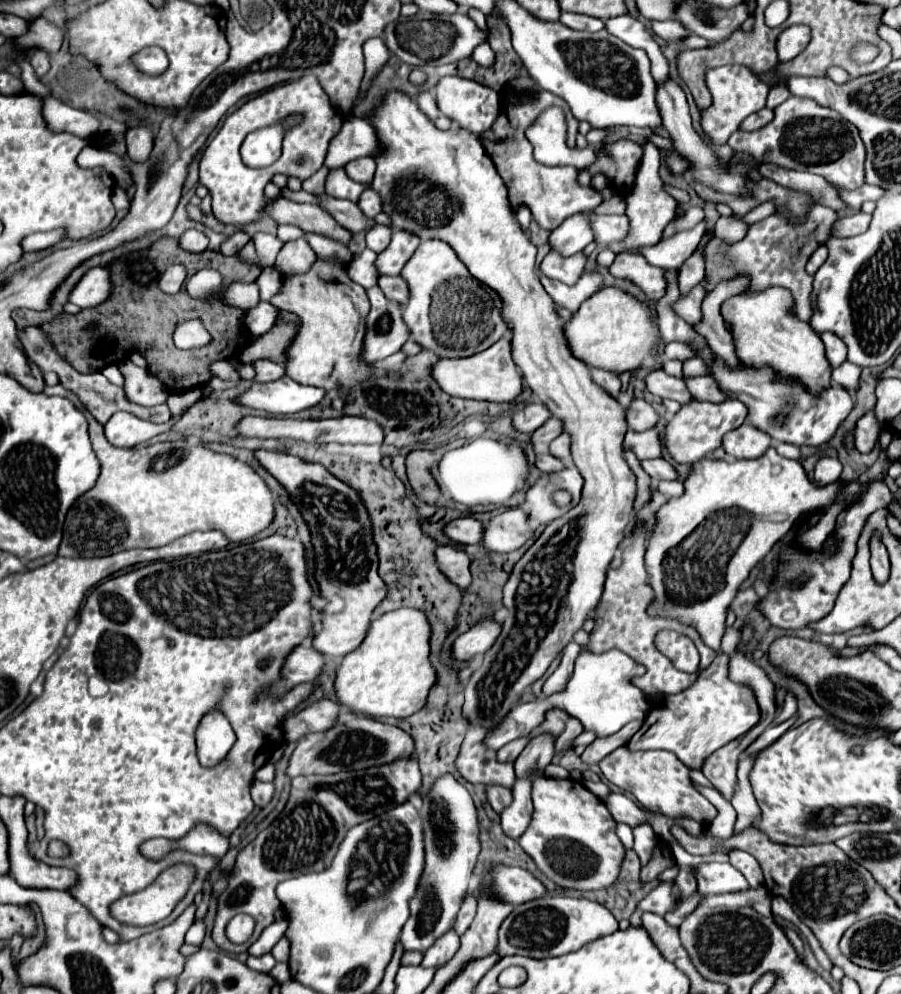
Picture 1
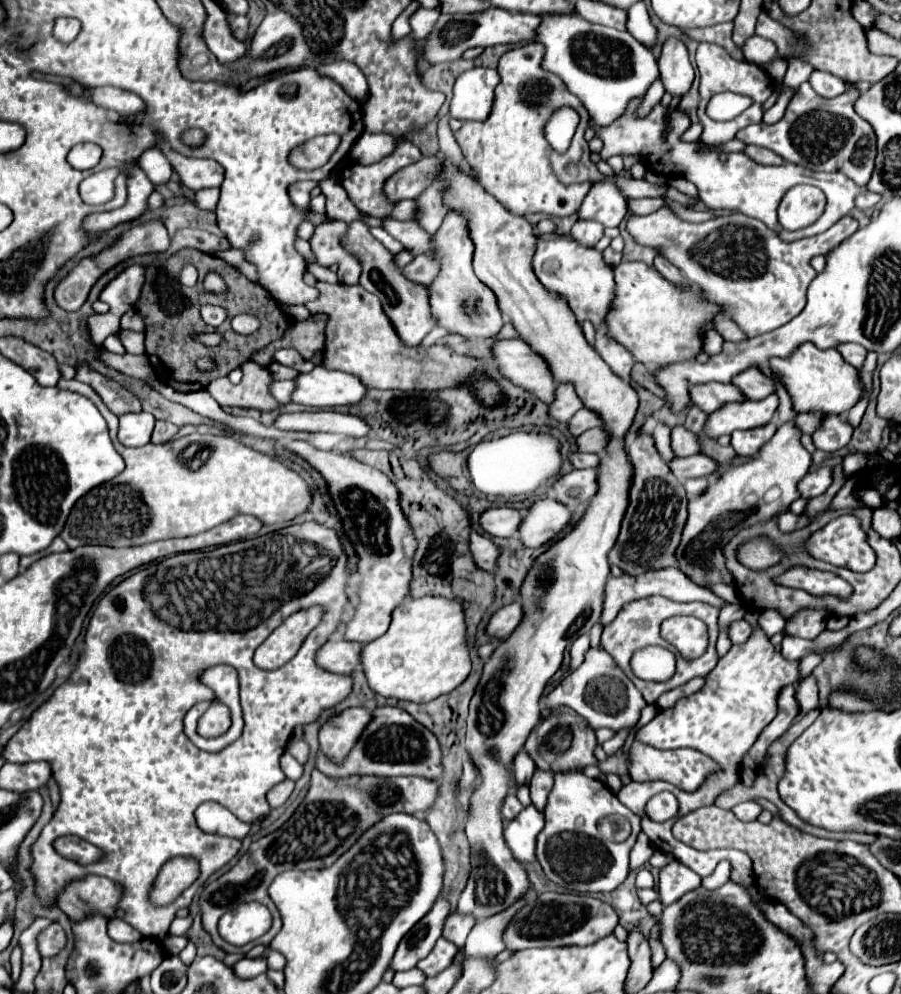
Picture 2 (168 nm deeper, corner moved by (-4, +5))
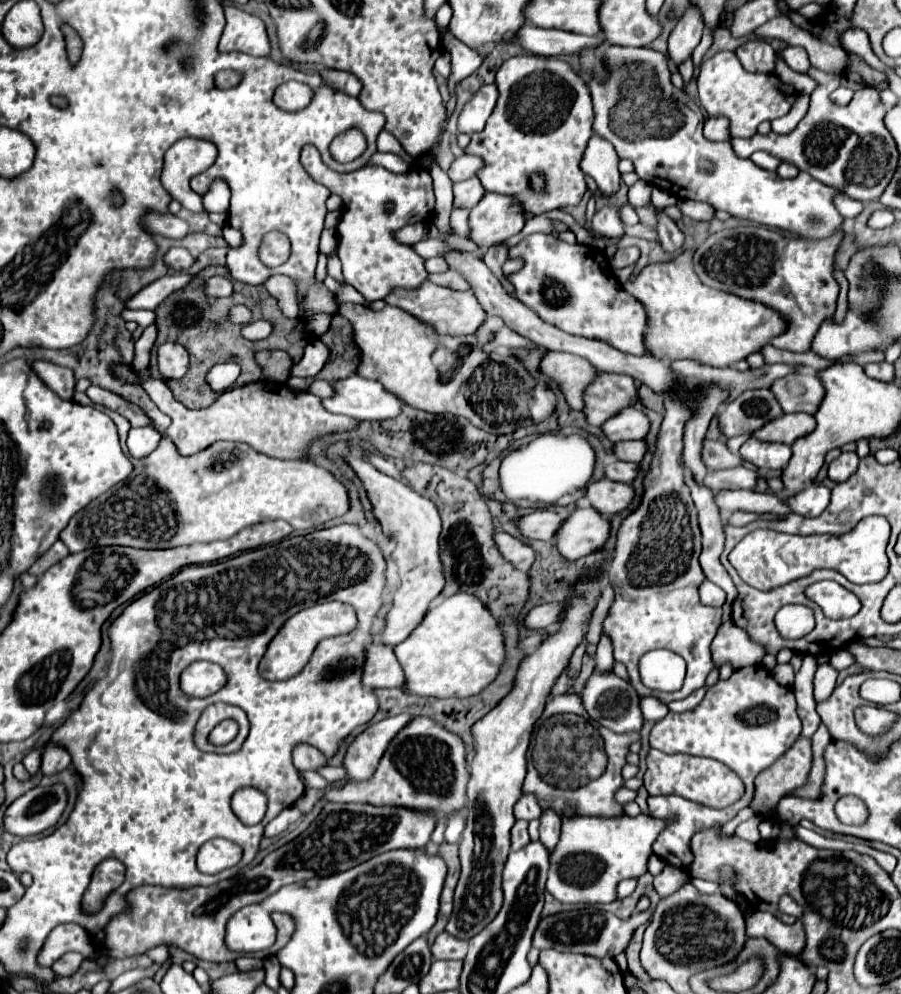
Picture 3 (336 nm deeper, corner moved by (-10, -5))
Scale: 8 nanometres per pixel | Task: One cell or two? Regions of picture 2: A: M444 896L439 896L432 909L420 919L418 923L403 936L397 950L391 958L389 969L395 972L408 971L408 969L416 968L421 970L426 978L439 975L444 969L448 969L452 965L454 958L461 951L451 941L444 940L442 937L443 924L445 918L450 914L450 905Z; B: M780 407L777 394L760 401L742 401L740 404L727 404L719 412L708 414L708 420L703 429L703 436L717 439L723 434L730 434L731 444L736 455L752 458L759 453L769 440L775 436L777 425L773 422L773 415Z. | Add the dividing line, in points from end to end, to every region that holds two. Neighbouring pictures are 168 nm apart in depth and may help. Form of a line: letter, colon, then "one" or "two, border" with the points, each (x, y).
A: two, border (441, 937), (429, 952), (416, 967)
B: two, border (772, 423), (750, 429), (736, 429), (730, 434)

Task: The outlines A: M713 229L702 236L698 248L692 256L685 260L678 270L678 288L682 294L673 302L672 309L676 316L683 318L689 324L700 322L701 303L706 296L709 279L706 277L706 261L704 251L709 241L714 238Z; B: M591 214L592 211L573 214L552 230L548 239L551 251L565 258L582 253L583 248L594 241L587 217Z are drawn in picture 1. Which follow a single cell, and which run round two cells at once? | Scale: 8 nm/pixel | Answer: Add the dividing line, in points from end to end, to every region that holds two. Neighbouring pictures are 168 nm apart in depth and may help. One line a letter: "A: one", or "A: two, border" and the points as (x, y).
A: two, border (705, 277), (686, 293), (682, 293)
B: one

